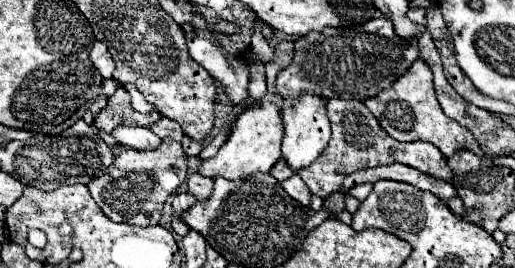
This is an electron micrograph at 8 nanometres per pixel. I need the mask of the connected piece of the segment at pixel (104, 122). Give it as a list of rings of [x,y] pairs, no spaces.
[[[120,86],[110,98],[106,108],[102,108],[96,118],[94,118],[94,126],[102,132],[112,132],[112,128],[120,126],[120,124],[128,124],[128,126],[152,126],[162,118],[160,112],[150,112],[150,114],[140,114],[132,108],[130,104],[130,94]]]

